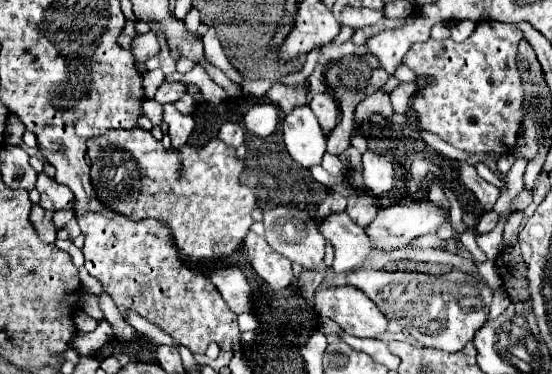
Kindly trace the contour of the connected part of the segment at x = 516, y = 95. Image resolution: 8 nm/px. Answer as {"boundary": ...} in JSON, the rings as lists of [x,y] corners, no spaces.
{"boundary":[[[480,22],[470,38],[464,42],[454,40],[426,40],[422,44],[414,44],[404,56],[404,64],[418,74],[418,80],[432,80],[428,84],[418,86],[410,110],[418,116],[418,124],[422,130],[440,136],[444,142],[454,148],[466,152],[496,152],[506,154],[516,146],[518,126],[524,118],[524,88],[516,62],[516,48],[522,40],[522,32],[516,24],[502,22]]]}

